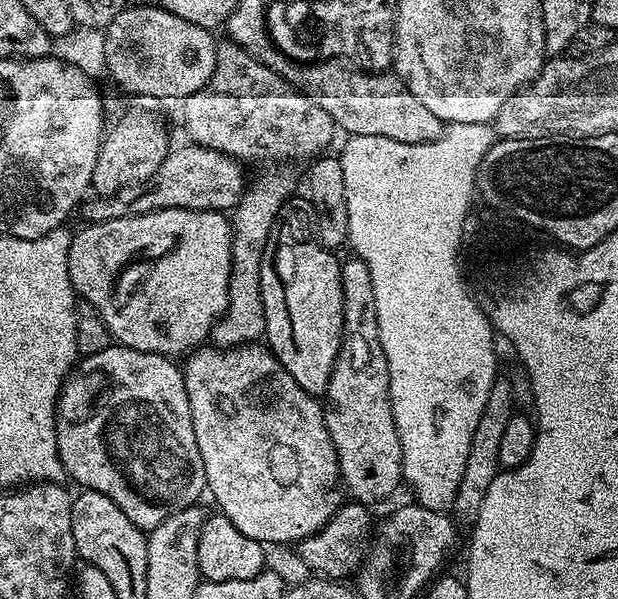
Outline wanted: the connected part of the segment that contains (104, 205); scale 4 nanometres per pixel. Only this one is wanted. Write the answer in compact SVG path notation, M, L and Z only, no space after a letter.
M186 142L183 148L175 147L166 153L164 162L156 170L156 174L143 184L133 184L131 188L120 190L111 196L98 196L94 200L87 199L86 220L91 224L99 224L121 216L135 216L141 212L156 210L204 210L205 212L226 212L233 210L246 190L248 176L245 176L243 165L211 148L201 148L193 142Z

